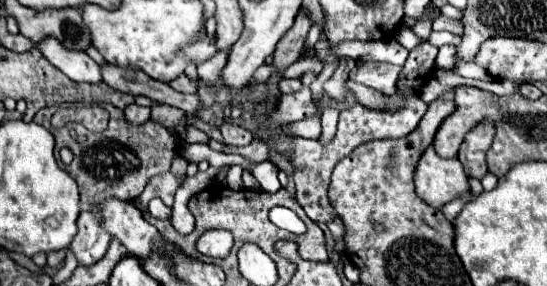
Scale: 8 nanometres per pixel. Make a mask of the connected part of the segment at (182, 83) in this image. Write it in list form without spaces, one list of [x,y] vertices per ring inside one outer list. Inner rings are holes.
[[[183,73],[183,75],[179,75],[179,79],[171,81],[171,87],[175,91],[181,91],[181,93],[195,93],[198,90],[199,83],[199,79],[190,79]]]

